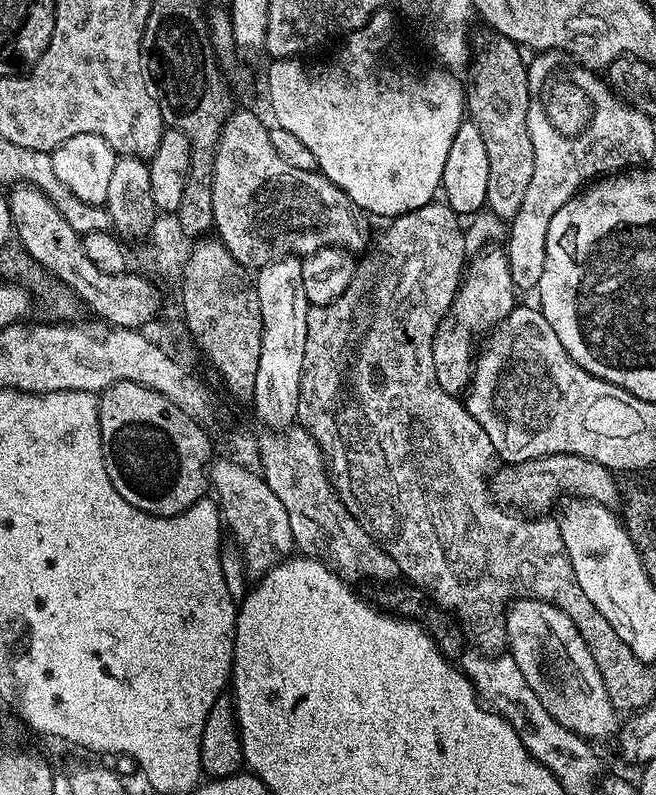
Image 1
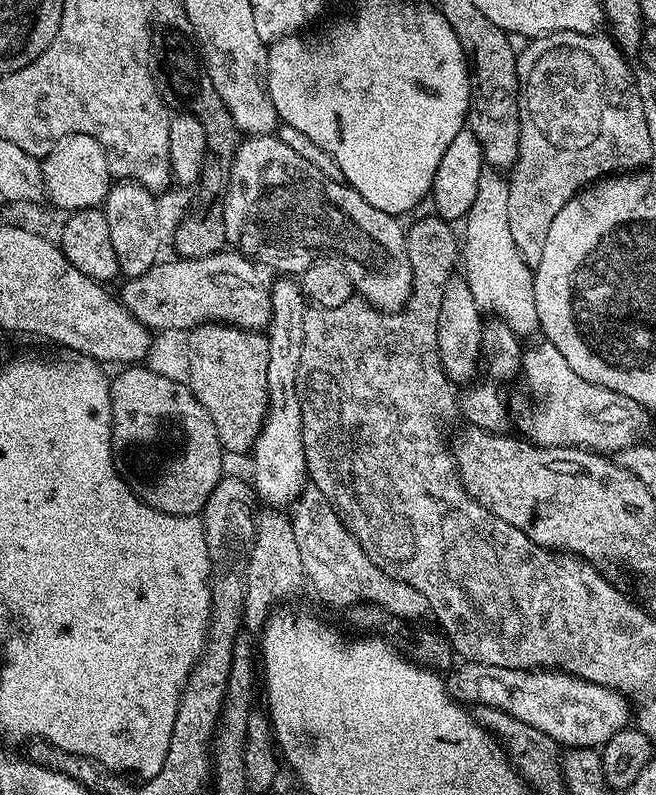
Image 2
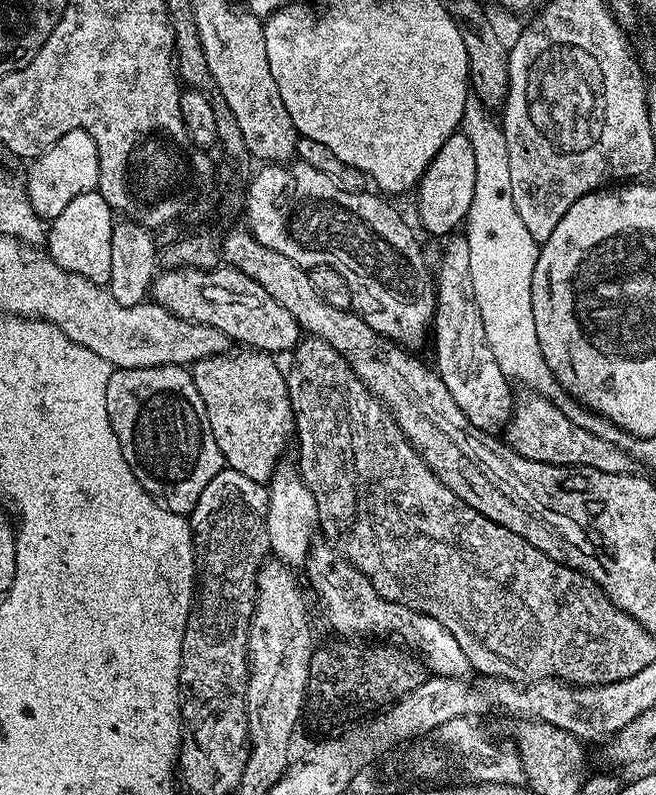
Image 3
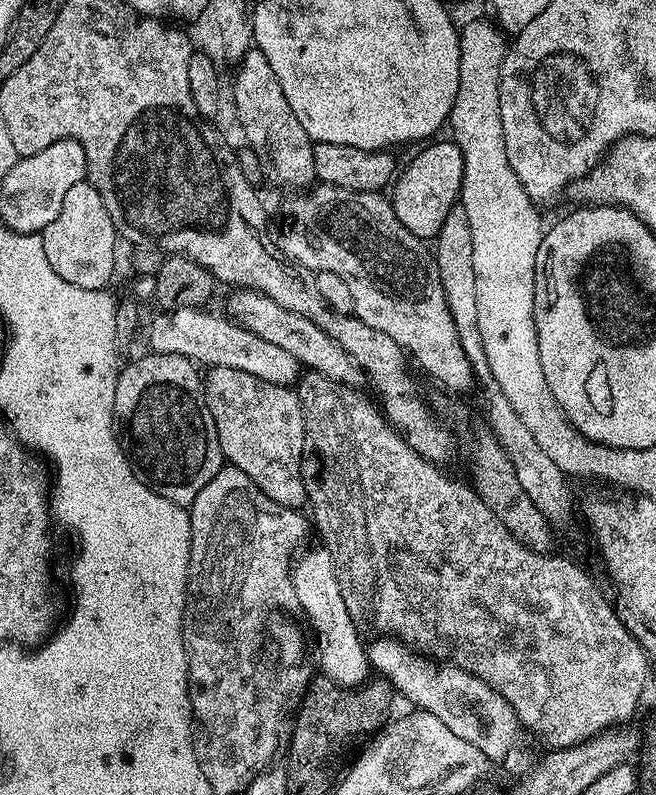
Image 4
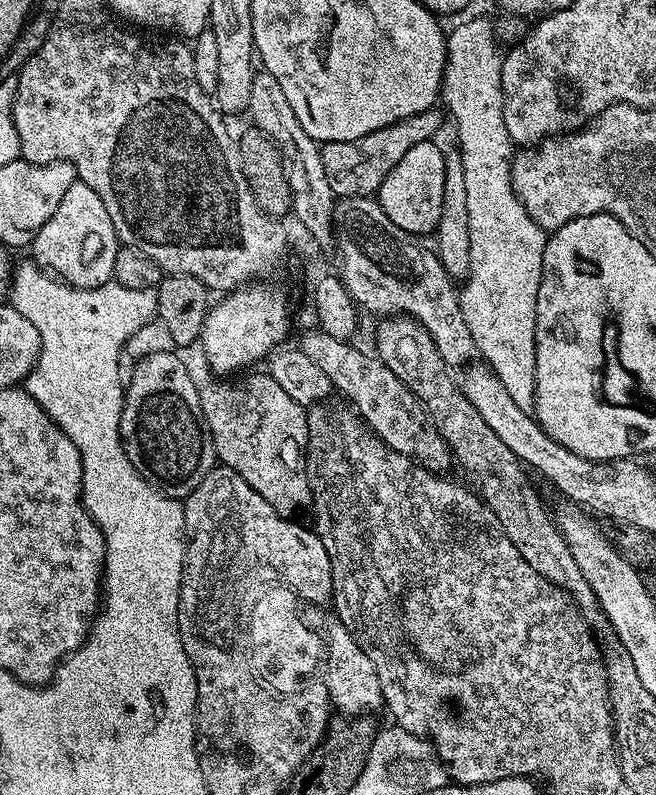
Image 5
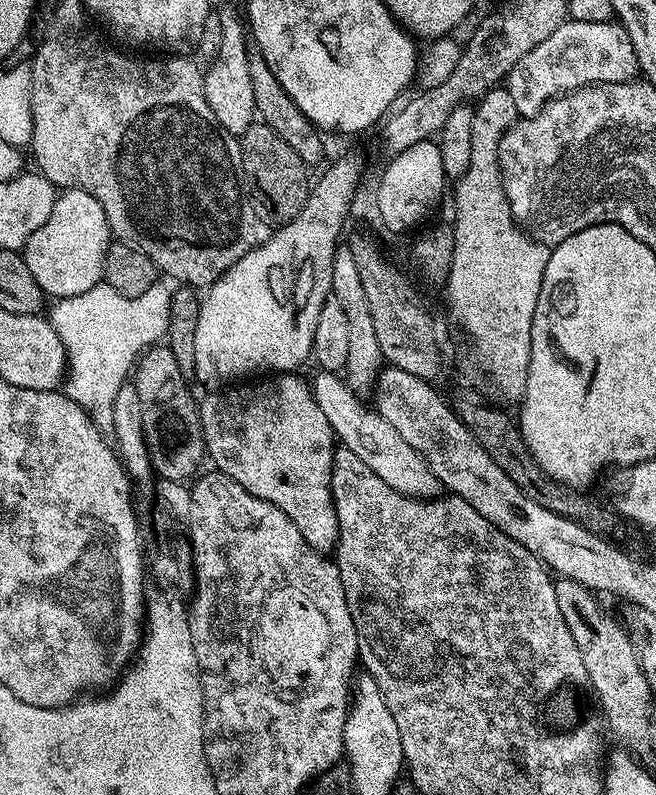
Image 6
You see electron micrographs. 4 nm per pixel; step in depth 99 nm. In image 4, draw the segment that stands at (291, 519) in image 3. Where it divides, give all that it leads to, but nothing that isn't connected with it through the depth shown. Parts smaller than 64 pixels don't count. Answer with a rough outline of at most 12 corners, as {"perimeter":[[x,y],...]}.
{"perimeter":[[327,550],[295,557],[292,596],[316,635],[319,671],[341,688],[370,676]]}

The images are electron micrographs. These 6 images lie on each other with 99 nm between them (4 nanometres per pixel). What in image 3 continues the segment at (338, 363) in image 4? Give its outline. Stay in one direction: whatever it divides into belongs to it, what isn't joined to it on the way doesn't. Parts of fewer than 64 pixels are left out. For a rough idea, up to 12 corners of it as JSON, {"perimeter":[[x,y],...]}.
{"perimeter":[[239,268],[167,269],[151,299],[255,351],[293,351],[297,320]]}

